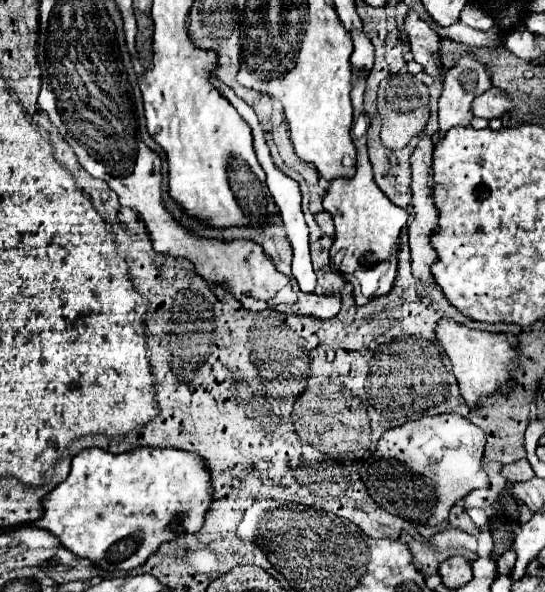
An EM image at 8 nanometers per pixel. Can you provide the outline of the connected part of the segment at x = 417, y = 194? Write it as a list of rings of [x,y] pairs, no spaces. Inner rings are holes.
[[[420,136],[418,146],[414,148],[410,156],[412,166],[412,206],[414,206],[414,220],[408,226],[410,230],[410,254],[412,254],[412,274],[420,280],[434,280],[430,274],[430,266],[436,262],[434,248],[430,246],[430,234],[434,232],[434,226],[438,222],[438,212],[434,206],[434,200],[430,198],[430,152],[434,150],[434,142],[430,136]]]

